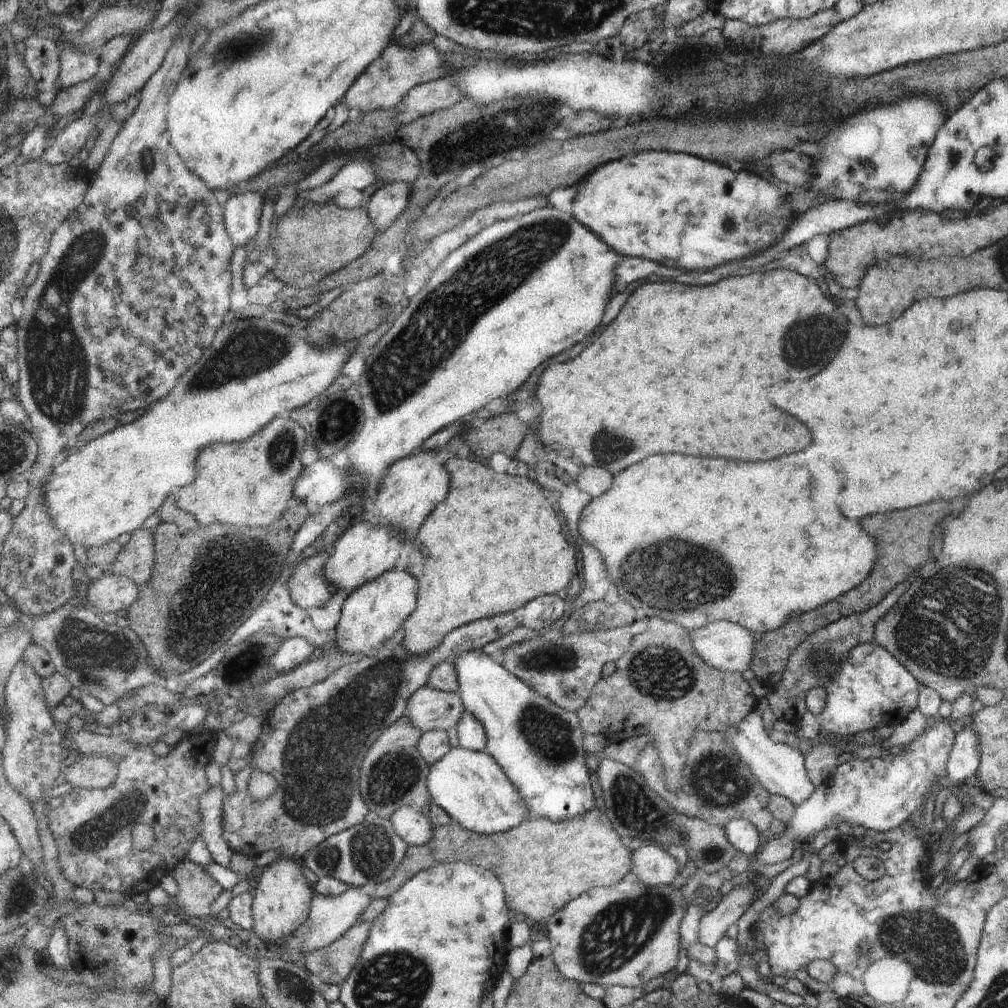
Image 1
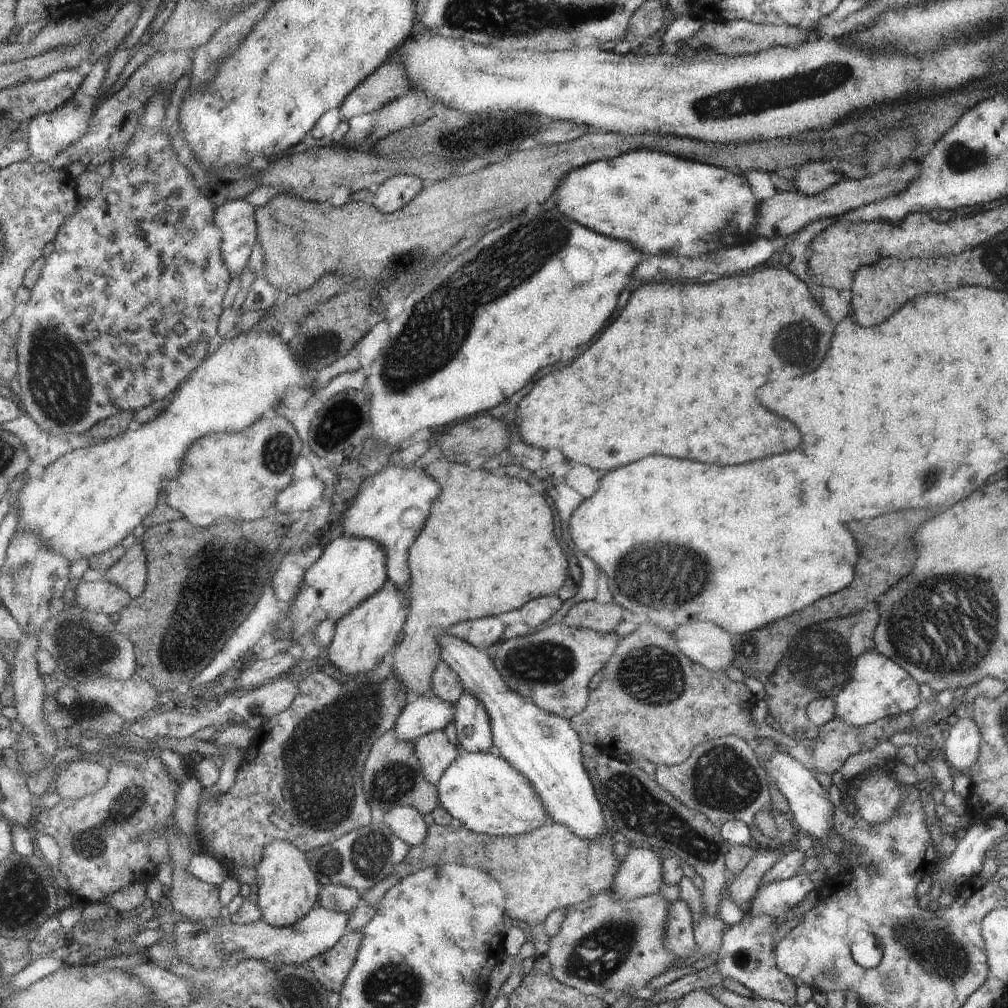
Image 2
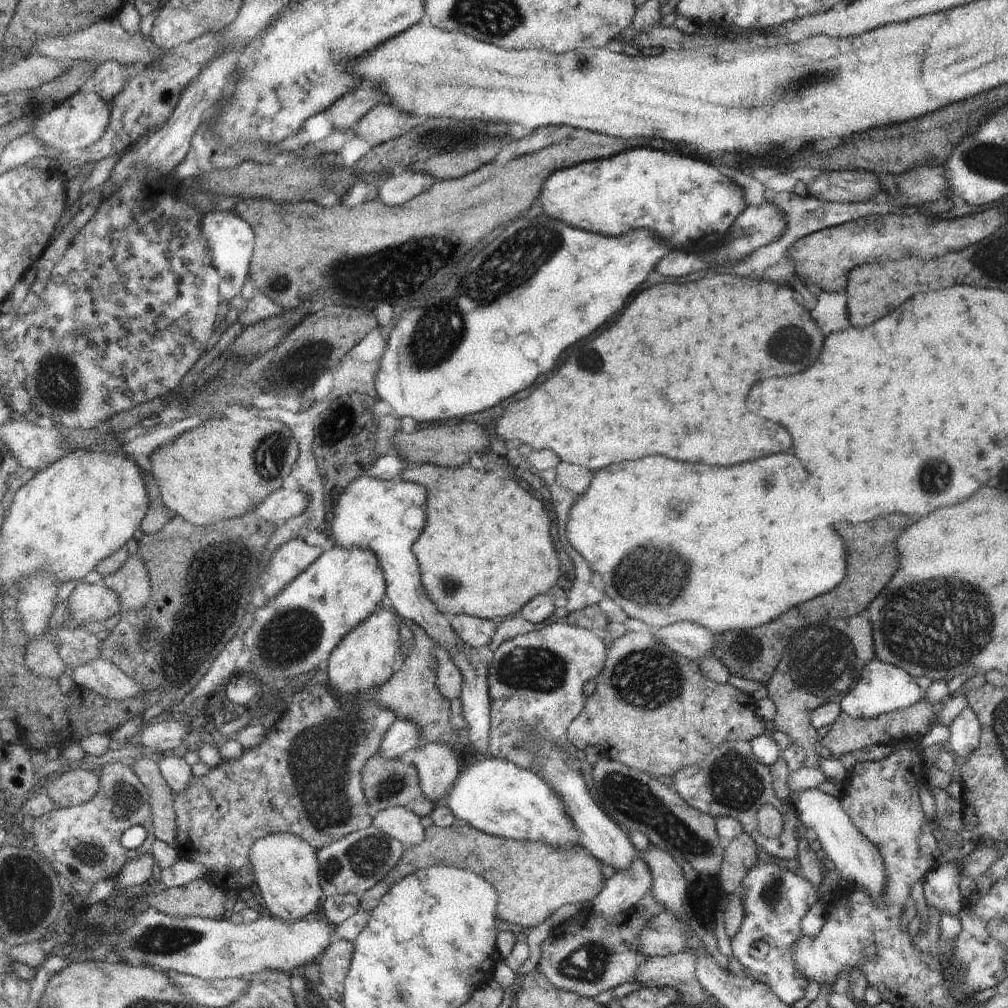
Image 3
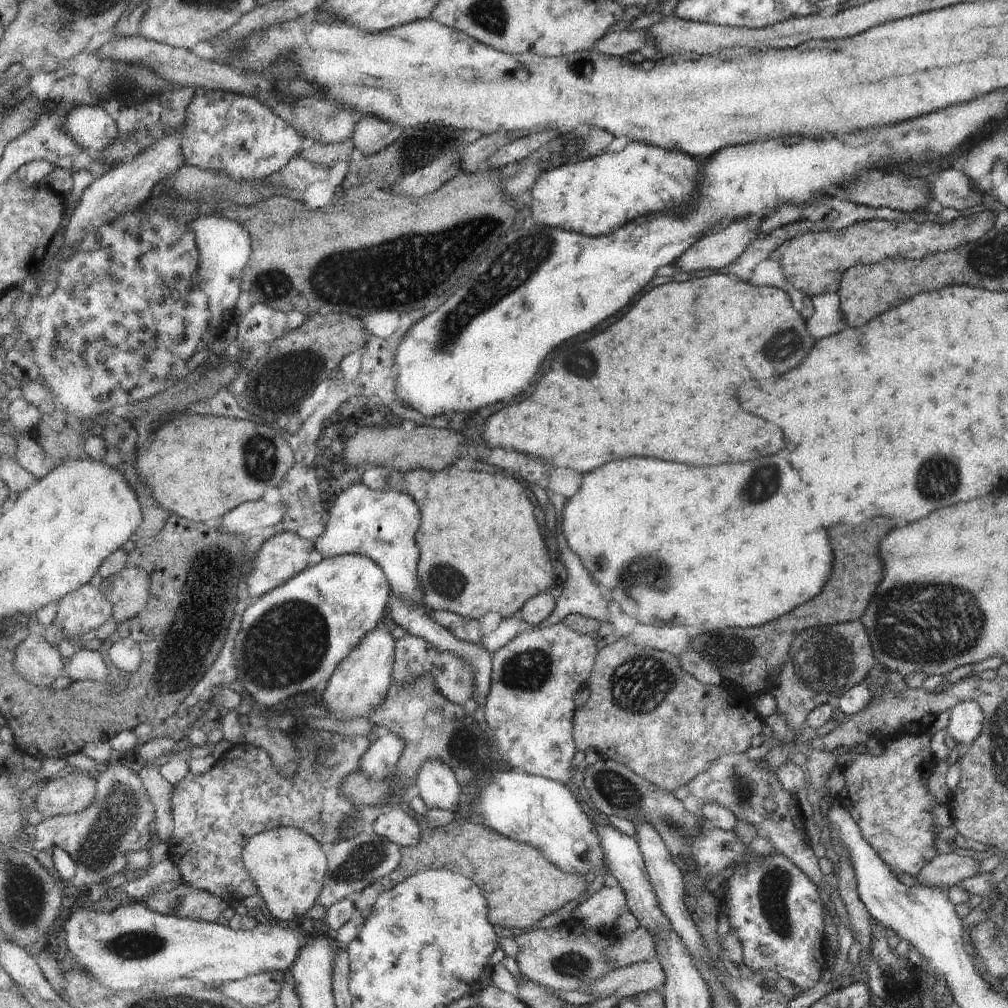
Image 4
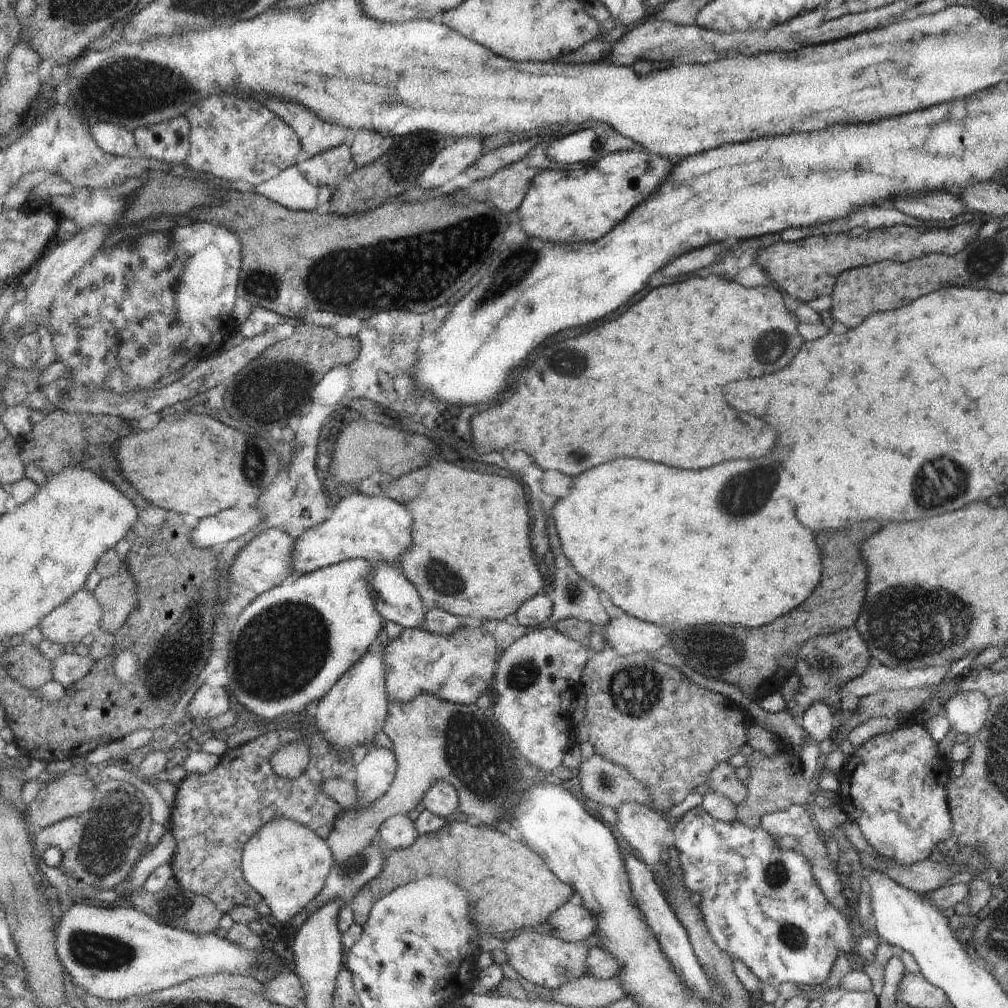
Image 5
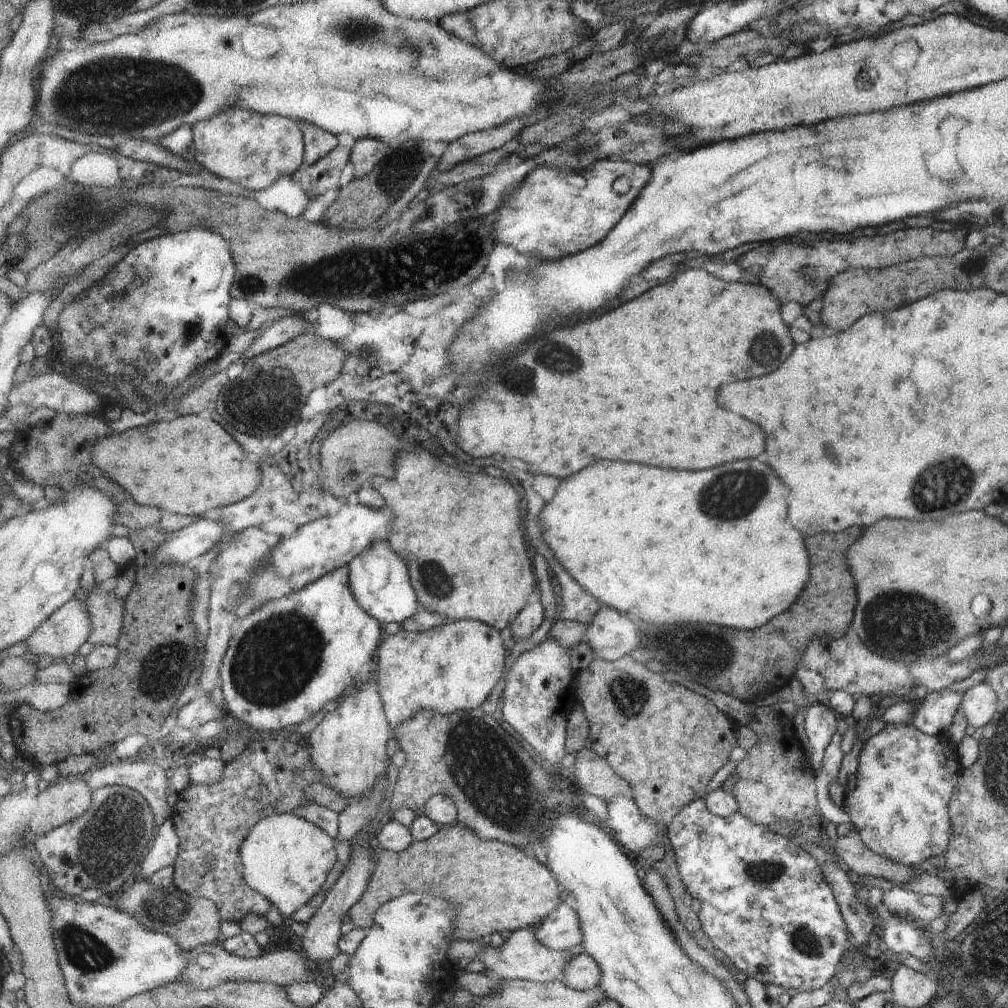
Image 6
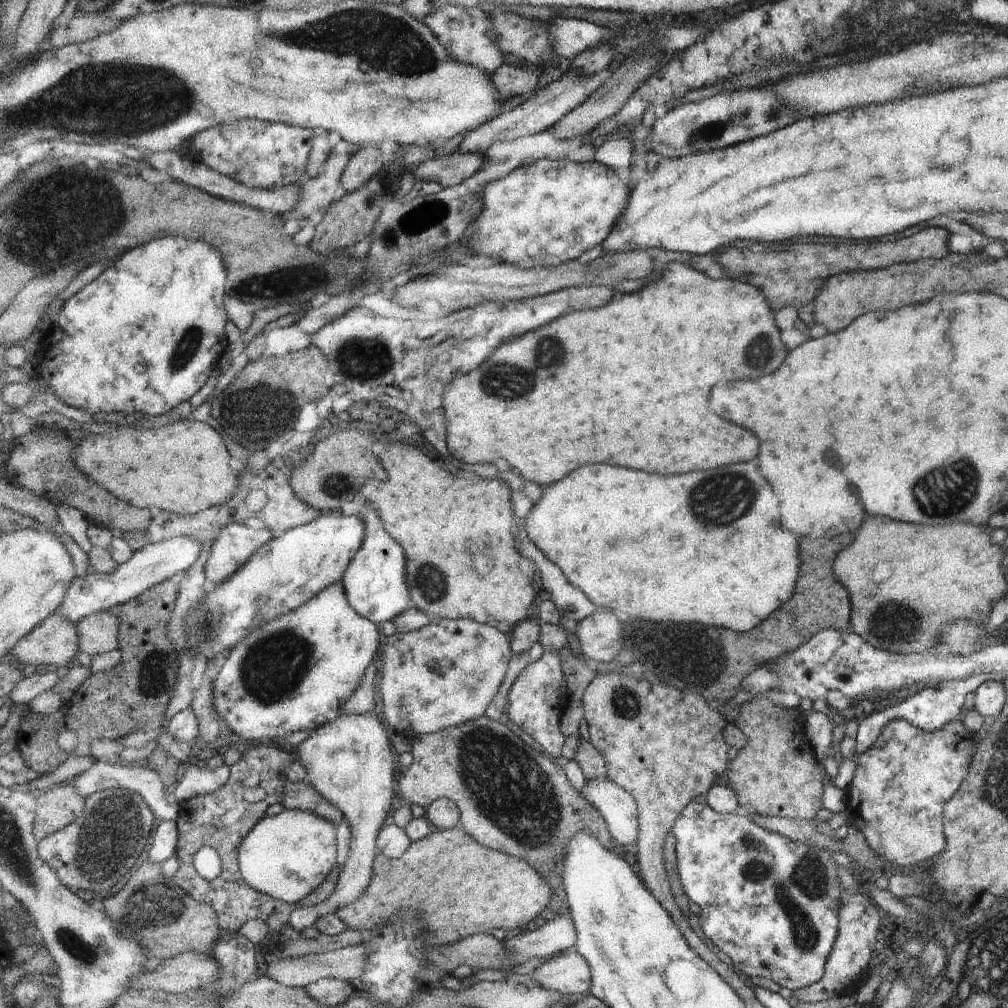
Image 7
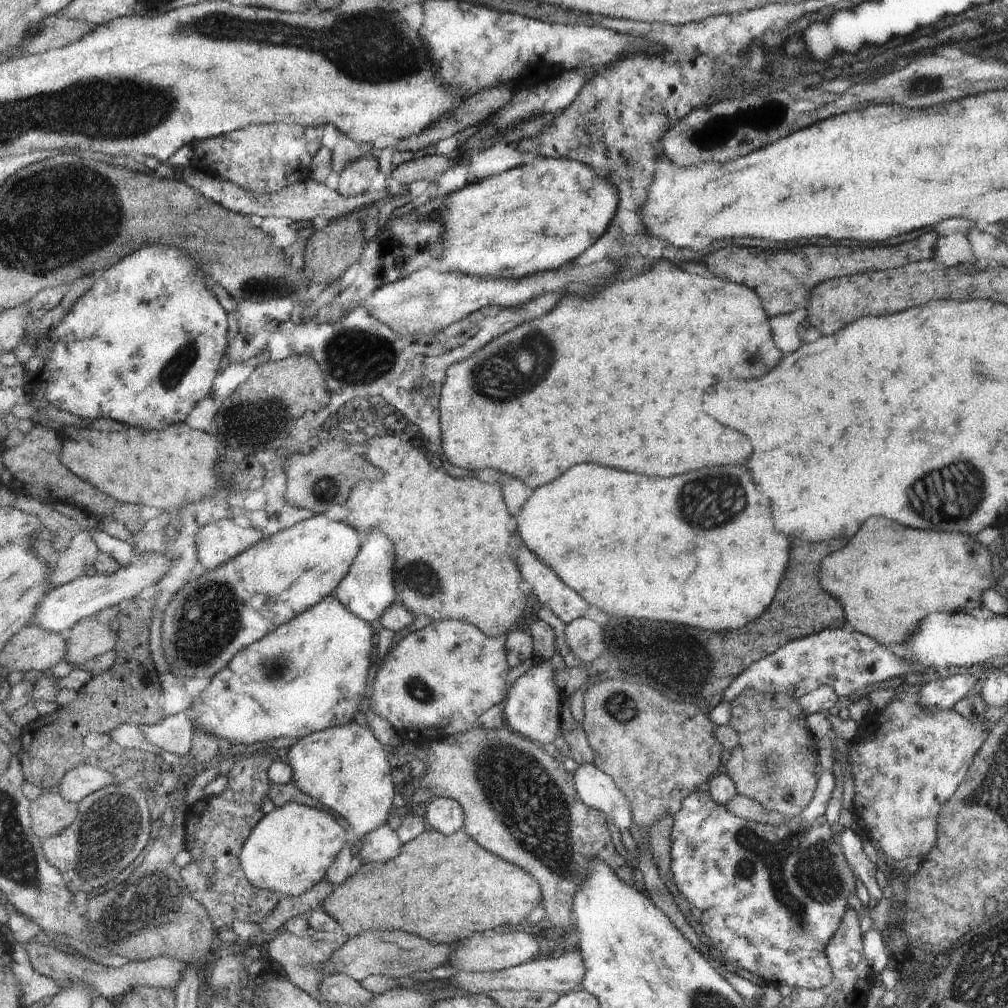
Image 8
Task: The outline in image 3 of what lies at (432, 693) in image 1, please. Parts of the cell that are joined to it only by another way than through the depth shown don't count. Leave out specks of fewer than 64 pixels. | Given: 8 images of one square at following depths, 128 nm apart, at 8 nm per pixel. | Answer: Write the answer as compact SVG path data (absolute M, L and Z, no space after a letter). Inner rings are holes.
M397 719L387 731L379 750L385 760L403 759L421 746L420 730L412 722Z

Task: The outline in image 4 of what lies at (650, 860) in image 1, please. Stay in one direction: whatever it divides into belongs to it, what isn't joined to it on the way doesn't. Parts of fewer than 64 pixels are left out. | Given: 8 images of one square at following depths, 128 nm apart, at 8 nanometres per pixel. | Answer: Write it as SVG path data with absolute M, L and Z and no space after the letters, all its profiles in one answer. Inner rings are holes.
M618 884L617 887L602 887L586 901L583 901L571 912L573 918L578 918L583 928L607 928L618 920L621 913L627 910L626 891Z

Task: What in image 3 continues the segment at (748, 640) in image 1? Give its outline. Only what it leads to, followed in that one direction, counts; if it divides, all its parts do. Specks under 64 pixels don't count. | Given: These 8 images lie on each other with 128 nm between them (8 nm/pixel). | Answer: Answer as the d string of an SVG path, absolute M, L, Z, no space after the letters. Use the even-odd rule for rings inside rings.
M679 621L679 624L669 625L655 630L655 640L667 645L692 661L710 656L713 646L712 633L701 625L689 621Z

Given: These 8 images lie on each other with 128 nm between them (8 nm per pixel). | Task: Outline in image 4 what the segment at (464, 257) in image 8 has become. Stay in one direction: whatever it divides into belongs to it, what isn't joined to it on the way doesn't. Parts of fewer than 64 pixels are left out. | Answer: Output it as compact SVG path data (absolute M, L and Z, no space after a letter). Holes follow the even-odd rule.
M631 140L618 152L600 152L589 159L541 173L529 190L533 218L541 226L575 230L579 234L613 234L631 218L661 211L684 211L691 202L697 162L681 152L667 152ZM533 196L533 200L531 200Z

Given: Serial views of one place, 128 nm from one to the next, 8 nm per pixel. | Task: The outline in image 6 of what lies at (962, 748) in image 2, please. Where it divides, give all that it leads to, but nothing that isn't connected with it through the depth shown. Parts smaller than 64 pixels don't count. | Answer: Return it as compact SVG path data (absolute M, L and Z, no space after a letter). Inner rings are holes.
M985 682L978 683L963 692L958 708L965 716L966 724L975 729L982 728L995 712L995 693Z

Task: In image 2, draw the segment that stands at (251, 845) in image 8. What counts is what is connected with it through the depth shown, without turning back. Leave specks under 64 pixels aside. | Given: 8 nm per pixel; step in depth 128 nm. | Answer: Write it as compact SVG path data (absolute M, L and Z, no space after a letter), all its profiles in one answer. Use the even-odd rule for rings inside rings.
M287 839L274 840L262 852L257 869L258 907L262 918L274 927L290 927L305 918L319 903L323 886L309 862L308 852L304 852L294 842Z

